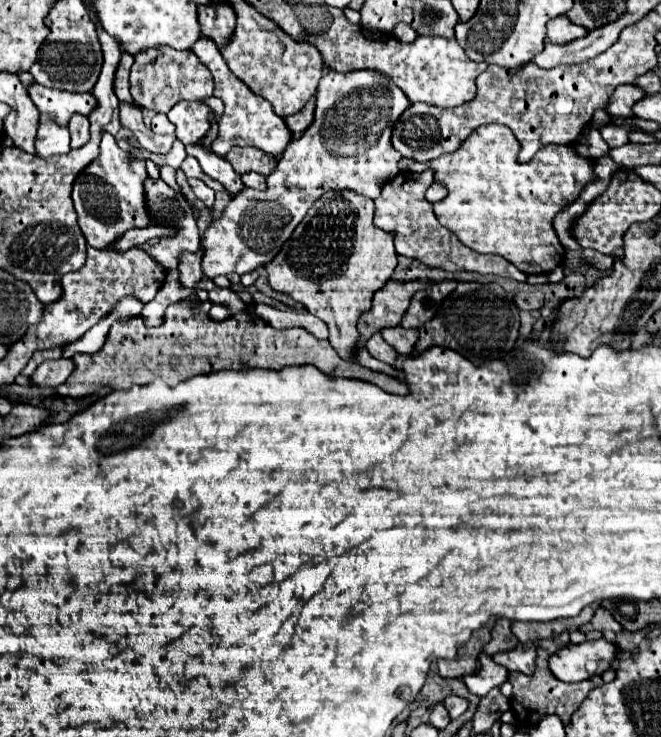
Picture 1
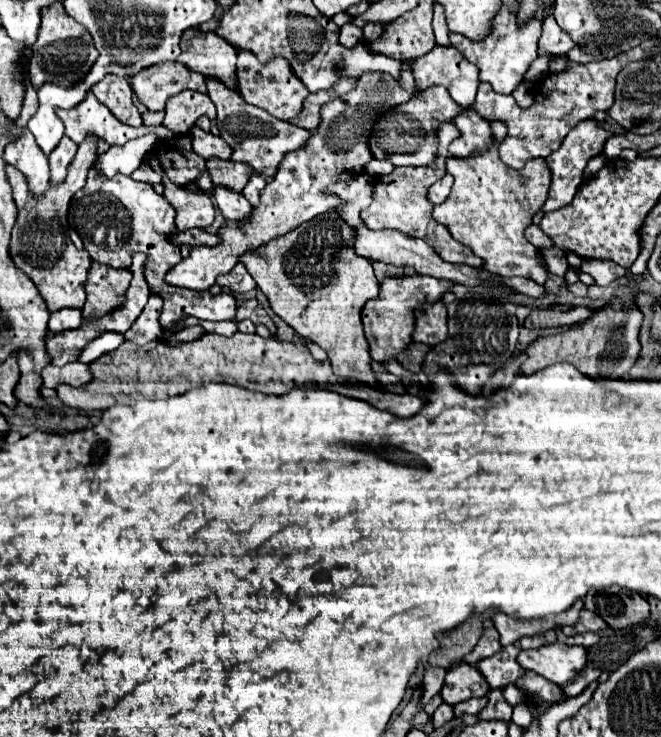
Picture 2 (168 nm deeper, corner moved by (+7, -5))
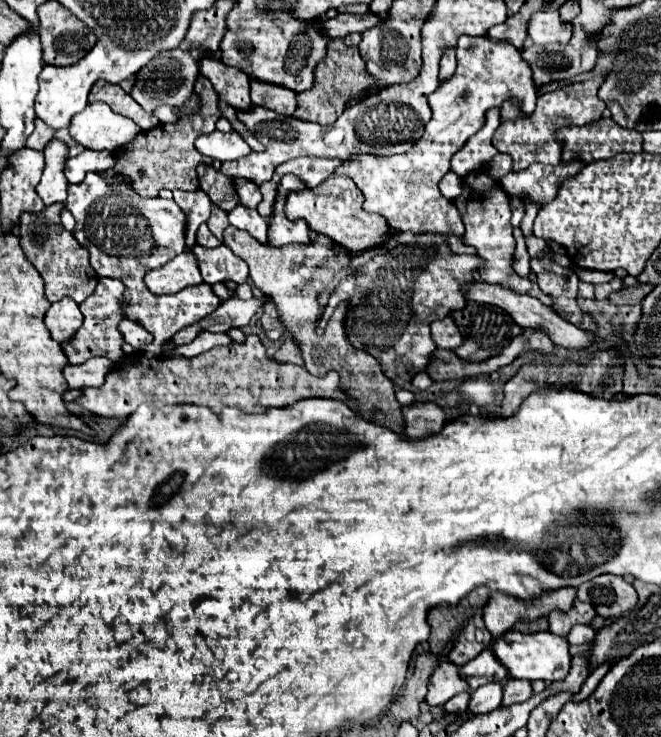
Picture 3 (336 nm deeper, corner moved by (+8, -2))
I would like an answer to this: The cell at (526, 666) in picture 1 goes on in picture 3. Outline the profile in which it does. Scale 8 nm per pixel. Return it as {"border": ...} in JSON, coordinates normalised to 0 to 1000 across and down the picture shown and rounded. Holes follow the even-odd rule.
{"border":[[[743,881],[728,883],[716,897],[697,905],[697,919],[710,927],[713,935],[722,935],[734,927],[758,927],[767,921],[767,908],[749,894]]]}

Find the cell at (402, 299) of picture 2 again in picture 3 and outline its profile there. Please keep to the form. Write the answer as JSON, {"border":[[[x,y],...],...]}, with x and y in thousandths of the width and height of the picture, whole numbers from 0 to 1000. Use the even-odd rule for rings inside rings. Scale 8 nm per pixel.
{"border":[[[640,316],[637,322],[619,319],[613,330],[601,330],[598,338],[567,346],[555,362],[543,365],[540,373],[525,373],[519,376],[510,389],[498,400],[498,411],[480,438],[480,449],[489,452],[498,430],[504,427],[507,417],[519,408],[525,408],[525,430],[522,430],[522,452],[528,468],[537,474],[552,474],[558,482],[564,482],[576,498],[579,506],[598,520],[610,522],[622,517],[631,506],[646,501],[655,476],[661,474],[655,460],[652,460],[652,446],[649,441],[661,433],[679,430],[685,422],[697,422],[703,417],[703,398],[700,392],[716,384],[716,373],[728,362],[728,351],[719,346],[688,346],[679,332],[676,322],[661,322],[661,316]]]}

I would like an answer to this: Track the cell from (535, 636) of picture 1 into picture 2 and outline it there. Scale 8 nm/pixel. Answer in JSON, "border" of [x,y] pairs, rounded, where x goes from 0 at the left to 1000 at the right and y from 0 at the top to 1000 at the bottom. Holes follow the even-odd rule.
{"border":[[[874,814],[868,820],[868,825],[862,825],[859,830],[853,830],[847,836],[835,836],[835,839],[820,839],[820,841],[778,841],[778,839],[753,830],[747,836],[747,847],[750,847],[750,855],[756,858],[759,877],[769,877],[769,874],[784,871],[793,863],[826,860],[829,855],[850,852],[850,849],[868,849],[877,839],[880,825],[884,825],[884,820],[880,820],[880,814]]]}

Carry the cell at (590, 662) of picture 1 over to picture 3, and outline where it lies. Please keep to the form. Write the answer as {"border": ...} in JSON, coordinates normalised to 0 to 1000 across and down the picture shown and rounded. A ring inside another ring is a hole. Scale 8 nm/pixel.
{"border":[[[770,856],[761,864],[752,864],[743,875],[752,897],[770,910],[773,921],[821,921],[821,924],[849,924],[858,919],[864,905],[864,889],[861,889],[861,872],[855,864],[837,862],[831,856],[818,859],[785,859]]]}

